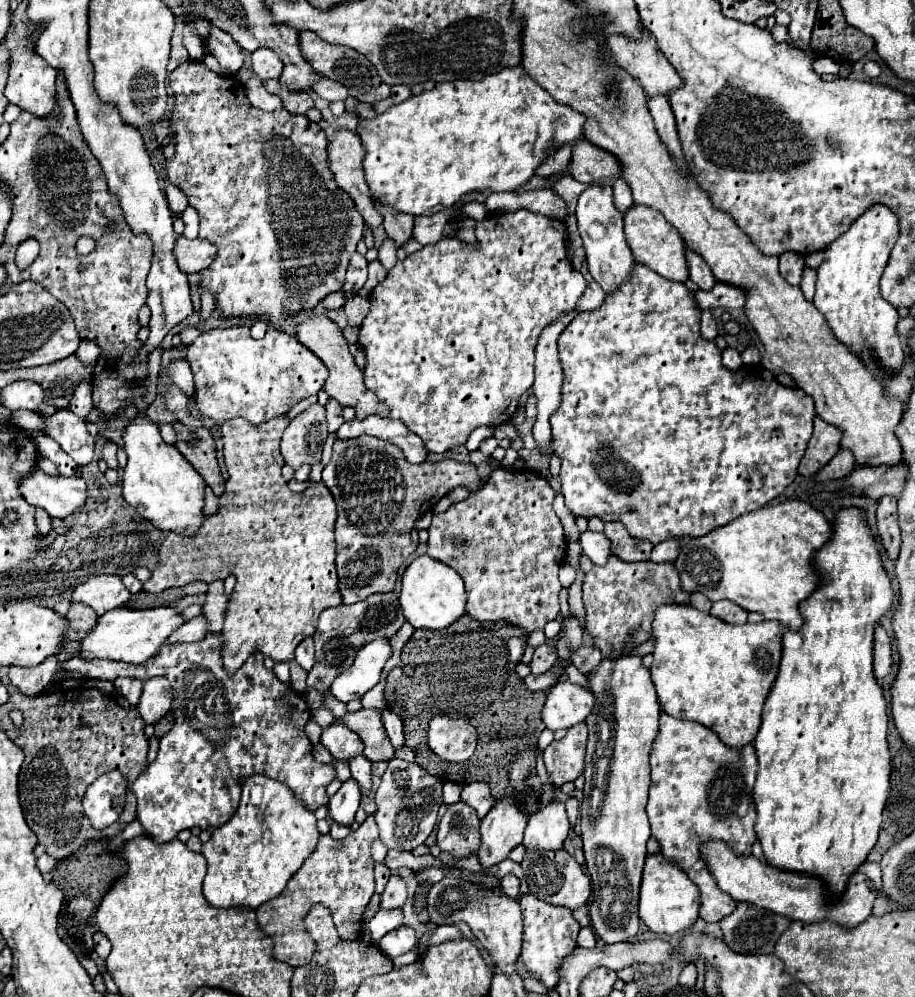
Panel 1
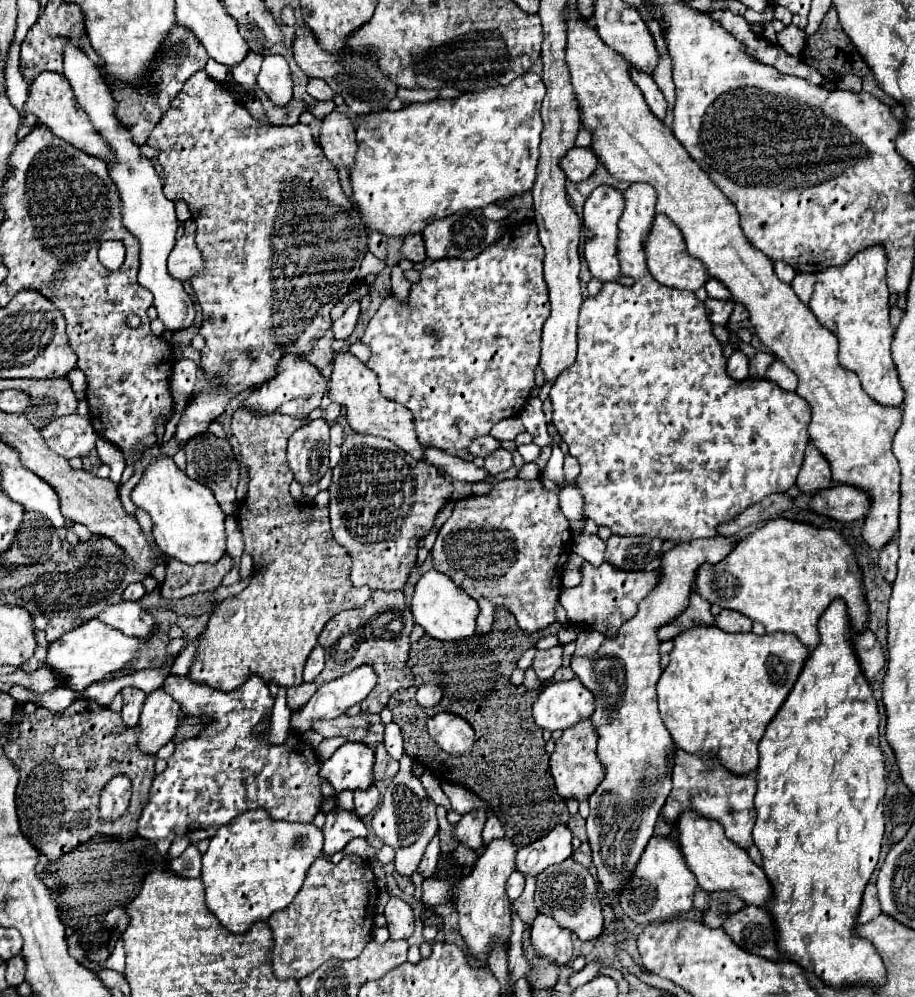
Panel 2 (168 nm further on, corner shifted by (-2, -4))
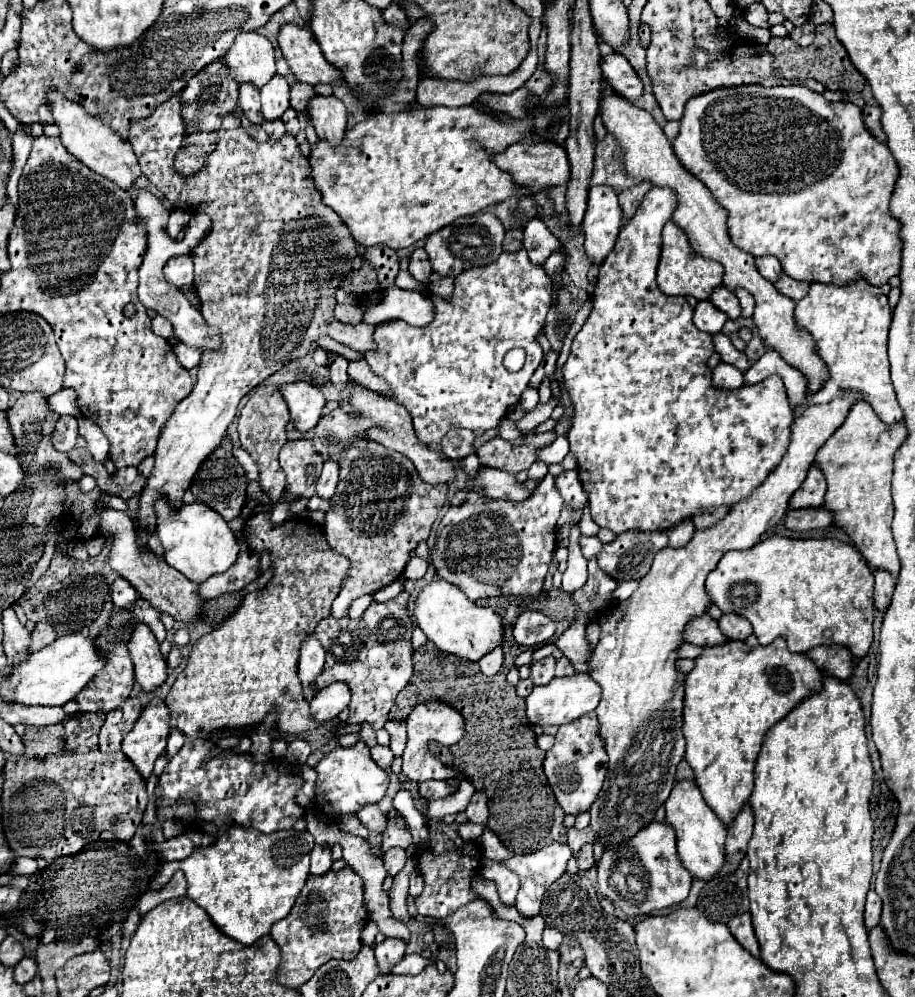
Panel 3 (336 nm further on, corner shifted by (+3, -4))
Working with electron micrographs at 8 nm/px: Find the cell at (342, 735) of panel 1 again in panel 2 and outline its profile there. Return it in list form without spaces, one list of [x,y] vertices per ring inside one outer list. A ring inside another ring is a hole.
[[[347,742],[341,748],[337,748],[337,752],[325,760],[321,764],[321,778],[325,778],[333,788],[335,794],[343,792],[343,790],[367,790],[373,786],[373,766],[375,766],[375,752],[367,746],[367,744],[359,744],[359,742]]]

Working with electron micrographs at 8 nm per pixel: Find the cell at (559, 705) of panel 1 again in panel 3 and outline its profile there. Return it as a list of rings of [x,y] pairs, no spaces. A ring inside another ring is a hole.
[[[572,674],[566,678],[554,678],[546,686],[534,686],[532,694],[526,698],[526,714],[534,726],[562,726],[592,712],[598,702],[600,686],[588,674]]]

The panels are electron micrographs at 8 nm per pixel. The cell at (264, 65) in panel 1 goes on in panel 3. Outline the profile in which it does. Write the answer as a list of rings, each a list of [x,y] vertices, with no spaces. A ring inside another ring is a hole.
[[[274,74],[274,78],[262,86],[262,114],[266,120],[276,120],[290,106],[290,86],[284,76]]]

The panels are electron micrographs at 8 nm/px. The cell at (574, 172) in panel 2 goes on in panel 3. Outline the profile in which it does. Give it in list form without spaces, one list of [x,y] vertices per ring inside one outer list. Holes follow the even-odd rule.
[[[536,136],[508,146],[502,154],[494,156],[494,162],[500,170],[508,170],[512,174],[514,182],[520,182],[522,186],[526,186],[530,190],[530,194],[534,194],[536,190],[546,188],[546,186],[568,184],[568,180],[570,180],[570,160],[568,160],[564,146],[538,140]]]

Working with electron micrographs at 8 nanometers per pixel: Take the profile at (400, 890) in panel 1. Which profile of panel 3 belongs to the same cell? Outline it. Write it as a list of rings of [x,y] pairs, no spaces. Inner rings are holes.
[[[386,938],[384,942],[374,946],[374,952],[376,952],[376,960],[380,964],[382,974],[388,974],[390,966],[402,960],[406,952],[406,942],[402,942],[402,938]]]

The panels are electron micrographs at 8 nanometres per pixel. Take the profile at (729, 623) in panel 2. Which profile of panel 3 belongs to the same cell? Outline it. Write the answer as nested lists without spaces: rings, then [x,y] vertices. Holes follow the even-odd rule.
[[[722,614],[718,626],[730,640],[746,640],[752,634],[752,624],[740,614]]]

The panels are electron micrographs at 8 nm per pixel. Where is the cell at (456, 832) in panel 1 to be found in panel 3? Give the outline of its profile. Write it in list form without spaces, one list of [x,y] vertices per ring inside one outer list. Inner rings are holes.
[[[474,792],[466,812],[470,824],[486,824],[488,822],[488,806],[486,806],[486,796],[482,792]]]

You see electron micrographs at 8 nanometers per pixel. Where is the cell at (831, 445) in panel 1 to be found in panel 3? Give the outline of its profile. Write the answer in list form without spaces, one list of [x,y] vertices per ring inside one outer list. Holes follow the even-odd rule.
[[[812,464],[808,470],[808,476],[804,478],[802,486],[792,494],[790,506],[792,508],[806,508],[806,506],[822,506],[824,504],[824,492],[826,492],[826,480],[822,470]]]

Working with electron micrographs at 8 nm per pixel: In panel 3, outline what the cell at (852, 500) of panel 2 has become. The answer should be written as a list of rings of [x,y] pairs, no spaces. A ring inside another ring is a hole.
[[[826,506],[820,508],[800,508],[788,510],[786,514],[786,528],[790,530],[812,530],[812,528],[826,528],[834,522],[834,512]]]

